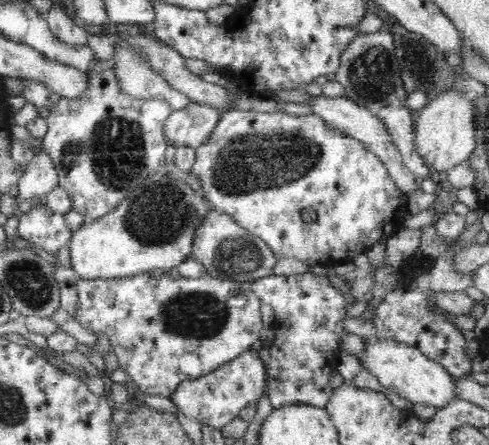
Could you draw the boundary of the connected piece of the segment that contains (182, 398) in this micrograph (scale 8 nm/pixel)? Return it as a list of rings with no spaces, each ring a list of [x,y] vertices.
[[[253,347],[241,352],[235,360],[222,364],[213,372],[196,379],[182,380],[169,397],[178,409],[179,415],[195,419],[203,425],[221,429],[231,420],[239,417],[239,412],[247,405],[255,405],[267,389],[266,367]]]

